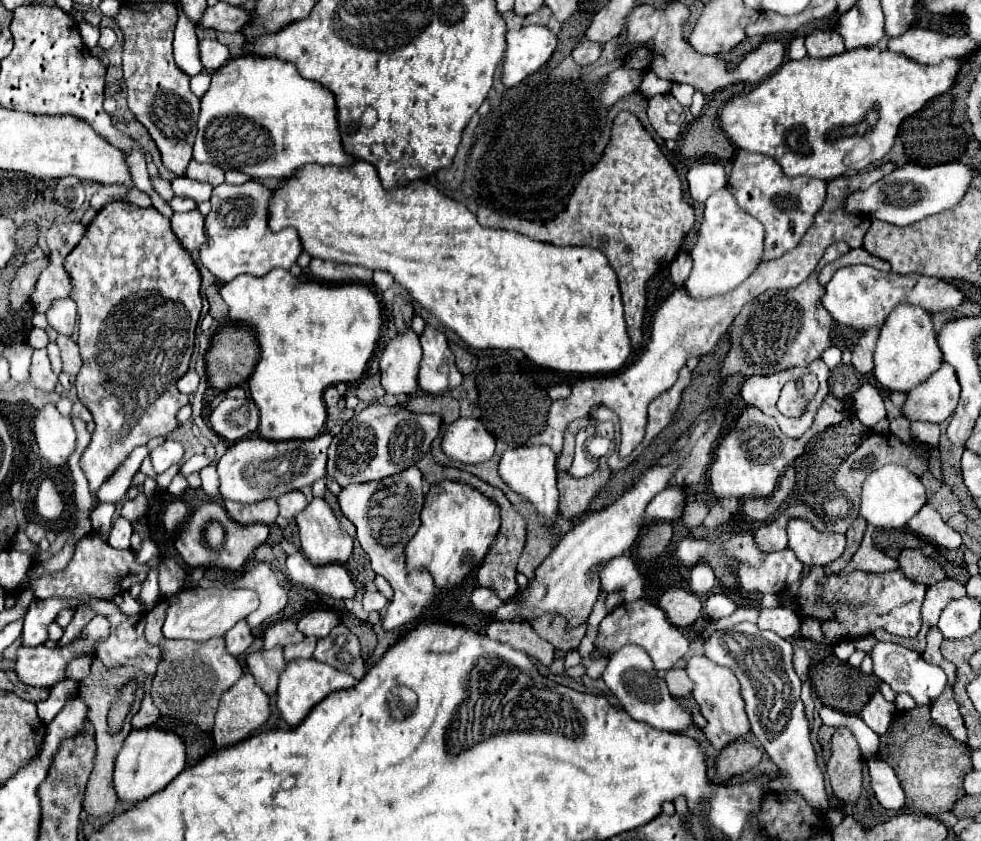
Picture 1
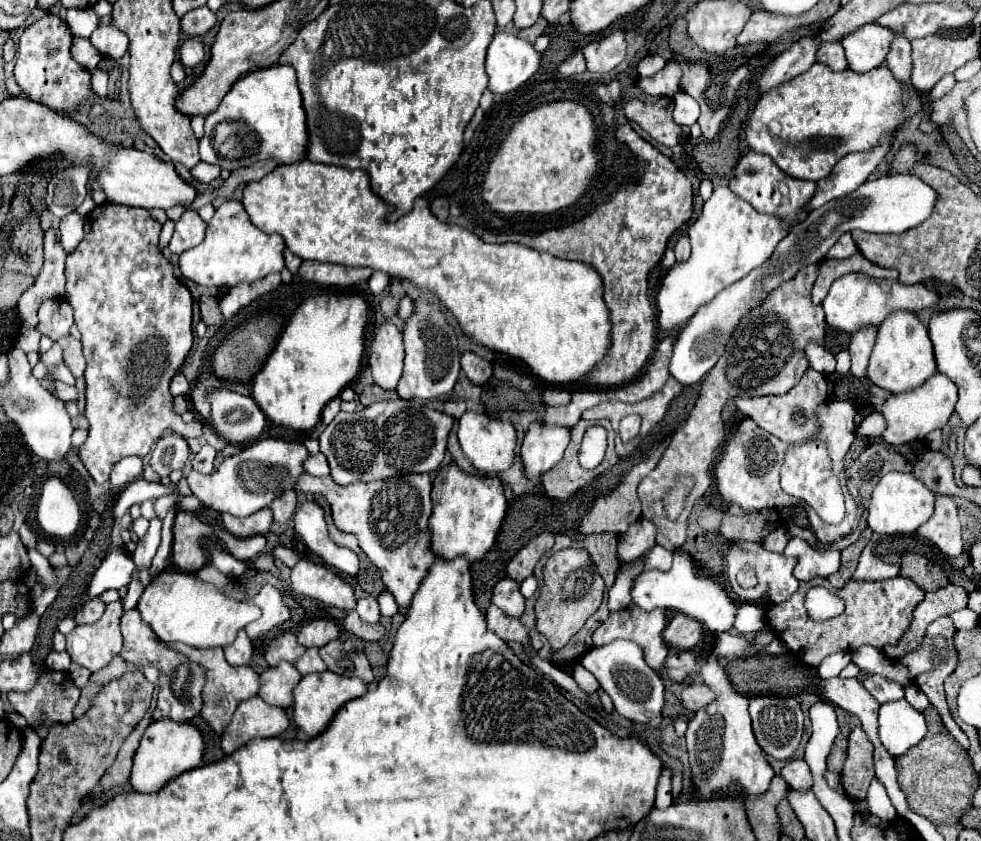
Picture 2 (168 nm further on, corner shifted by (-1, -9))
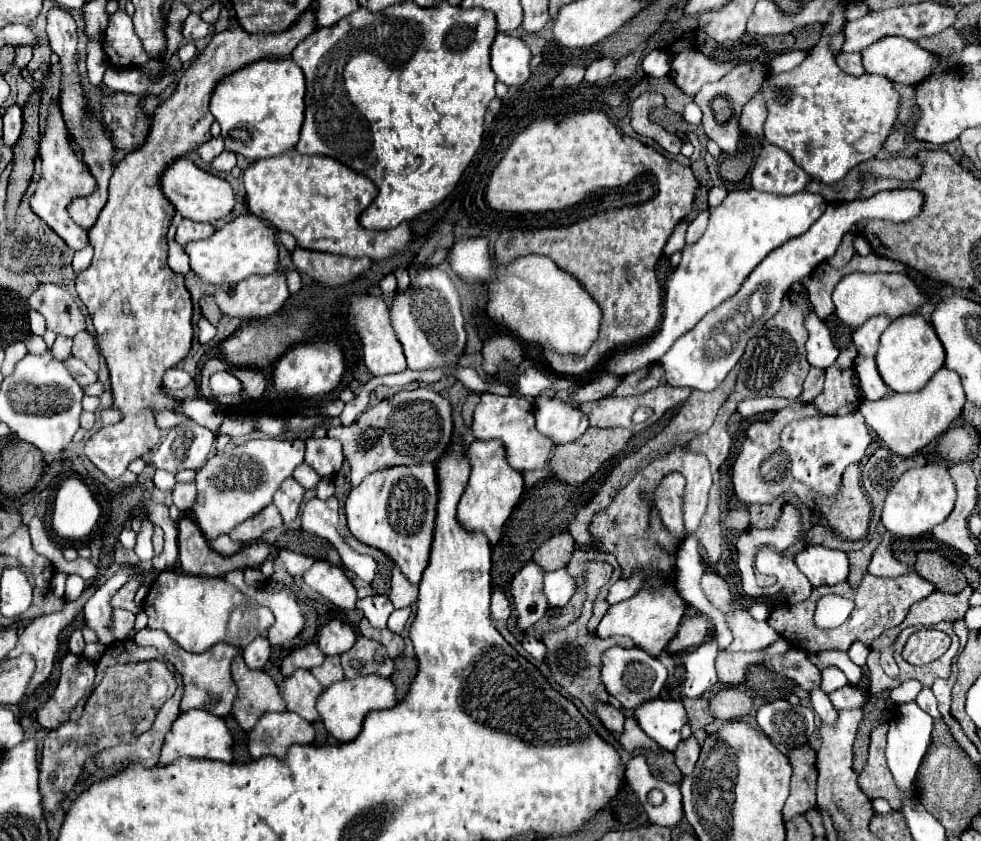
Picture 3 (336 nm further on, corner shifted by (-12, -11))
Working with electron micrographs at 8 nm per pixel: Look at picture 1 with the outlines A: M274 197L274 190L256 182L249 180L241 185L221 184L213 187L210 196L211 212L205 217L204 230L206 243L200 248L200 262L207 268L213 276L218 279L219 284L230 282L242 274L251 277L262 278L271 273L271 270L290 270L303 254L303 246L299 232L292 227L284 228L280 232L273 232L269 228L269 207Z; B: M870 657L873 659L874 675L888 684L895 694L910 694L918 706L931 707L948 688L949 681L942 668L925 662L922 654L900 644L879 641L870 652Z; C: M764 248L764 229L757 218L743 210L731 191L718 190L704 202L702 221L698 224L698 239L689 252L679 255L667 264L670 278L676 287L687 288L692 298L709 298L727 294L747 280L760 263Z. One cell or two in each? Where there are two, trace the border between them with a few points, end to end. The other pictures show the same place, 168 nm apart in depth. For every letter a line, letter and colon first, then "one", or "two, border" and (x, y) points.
A: one
B: one
C: two, border (689, 252), (691, 269), (684, 285)

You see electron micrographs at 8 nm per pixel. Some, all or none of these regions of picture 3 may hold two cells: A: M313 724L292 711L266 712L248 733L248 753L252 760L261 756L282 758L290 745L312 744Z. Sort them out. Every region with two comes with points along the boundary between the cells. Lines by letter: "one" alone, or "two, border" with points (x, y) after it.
A: one

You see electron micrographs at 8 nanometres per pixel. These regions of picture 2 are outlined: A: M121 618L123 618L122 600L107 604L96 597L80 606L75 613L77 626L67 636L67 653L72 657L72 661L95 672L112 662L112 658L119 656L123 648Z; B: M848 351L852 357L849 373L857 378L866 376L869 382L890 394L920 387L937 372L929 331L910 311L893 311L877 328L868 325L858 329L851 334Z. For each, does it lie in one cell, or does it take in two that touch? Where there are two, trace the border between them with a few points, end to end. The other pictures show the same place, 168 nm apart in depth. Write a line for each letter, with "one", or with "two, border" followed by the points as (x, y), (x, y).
A: two, border (107, 604), (99, 619), (94, 622), (77, 624)
B: two, border (877, 328), (870, 352), (865, 375)

